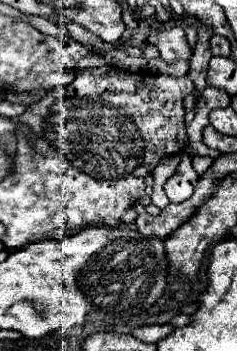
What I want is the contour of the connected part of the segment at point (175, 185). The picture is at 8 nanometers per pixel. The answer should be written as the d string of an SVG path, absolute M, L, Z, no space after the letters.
M184 152L182 154L182 162L180 162L176 174L170 176L168 182L164 184L164 192L168 194L170 202L184 202L184 200L188 200L192 196L192 192L194 192L194 186L196 186L198 178L200 176L192 168L190 154Z

